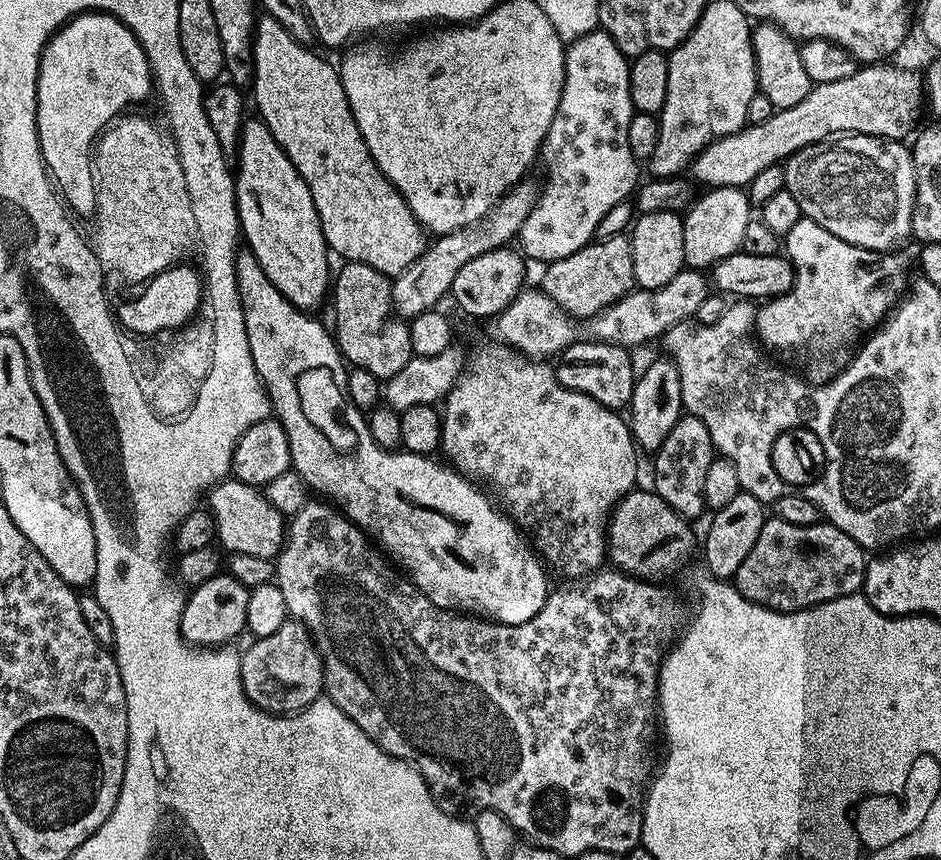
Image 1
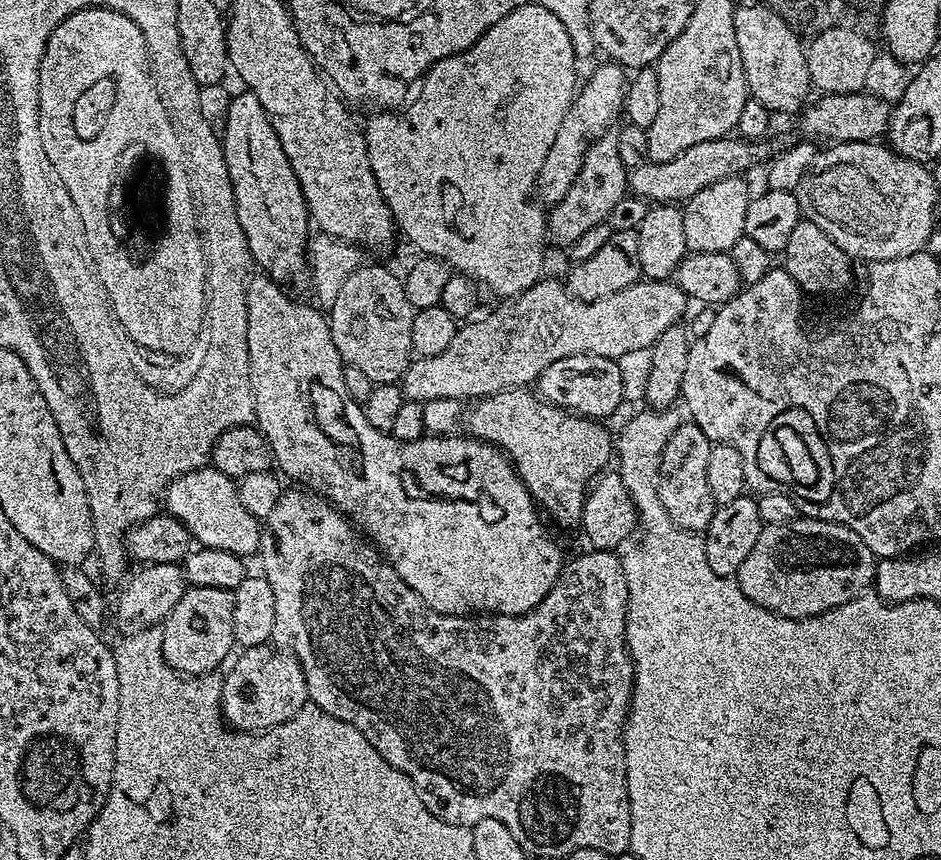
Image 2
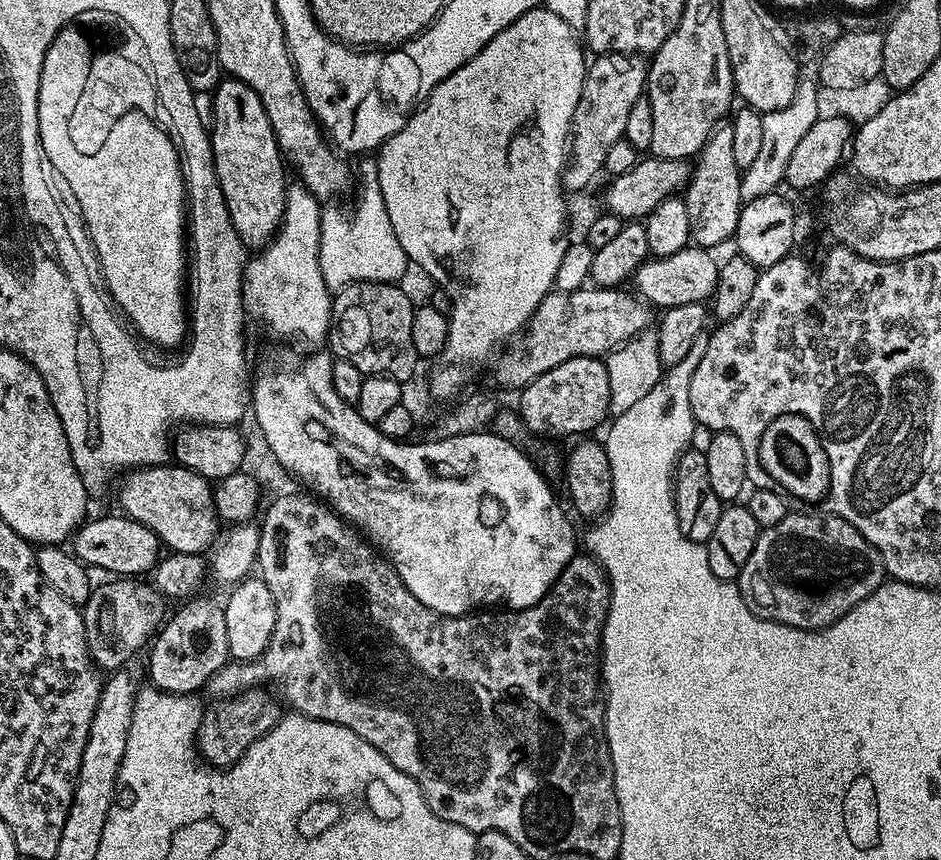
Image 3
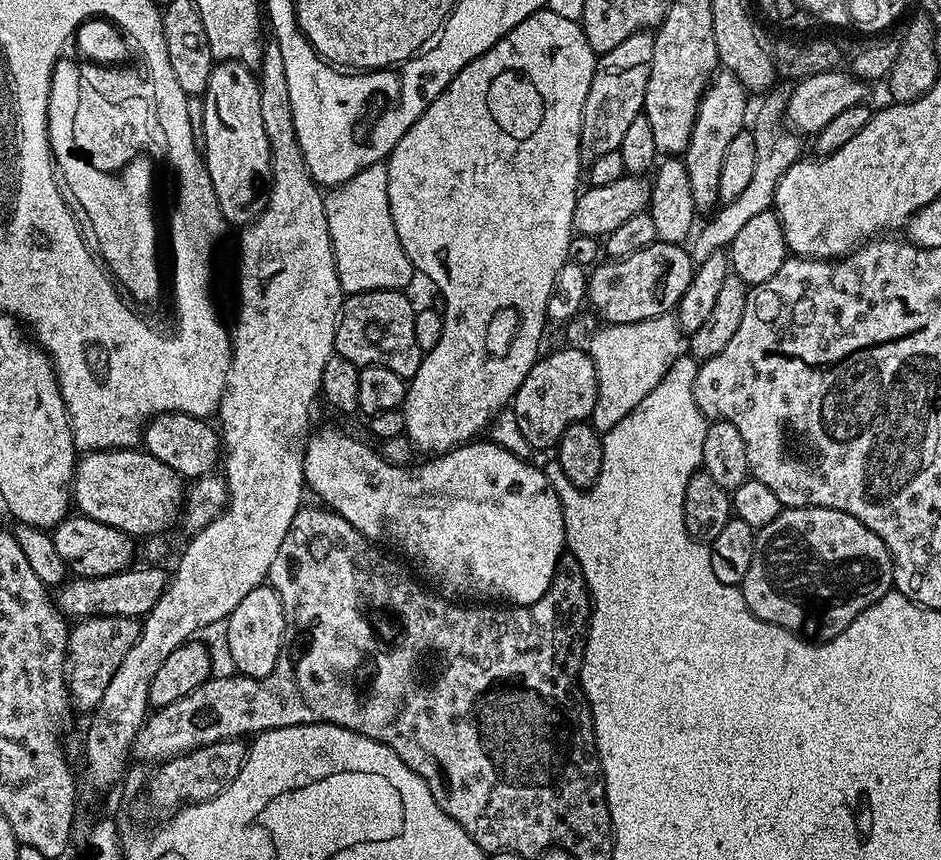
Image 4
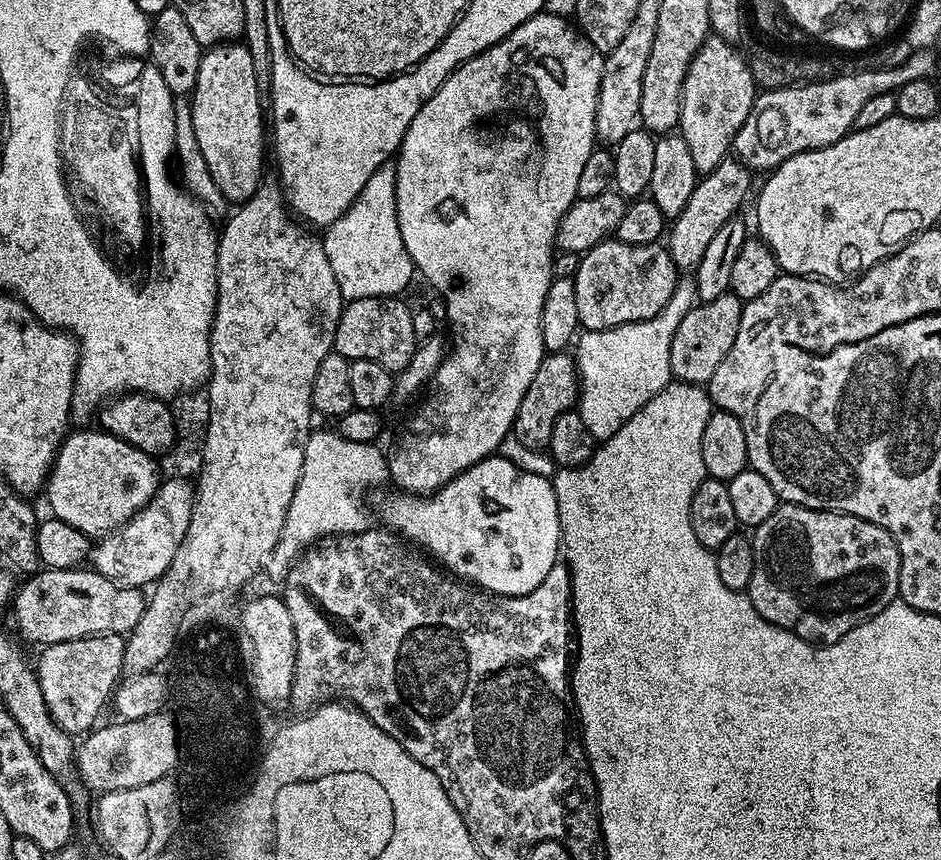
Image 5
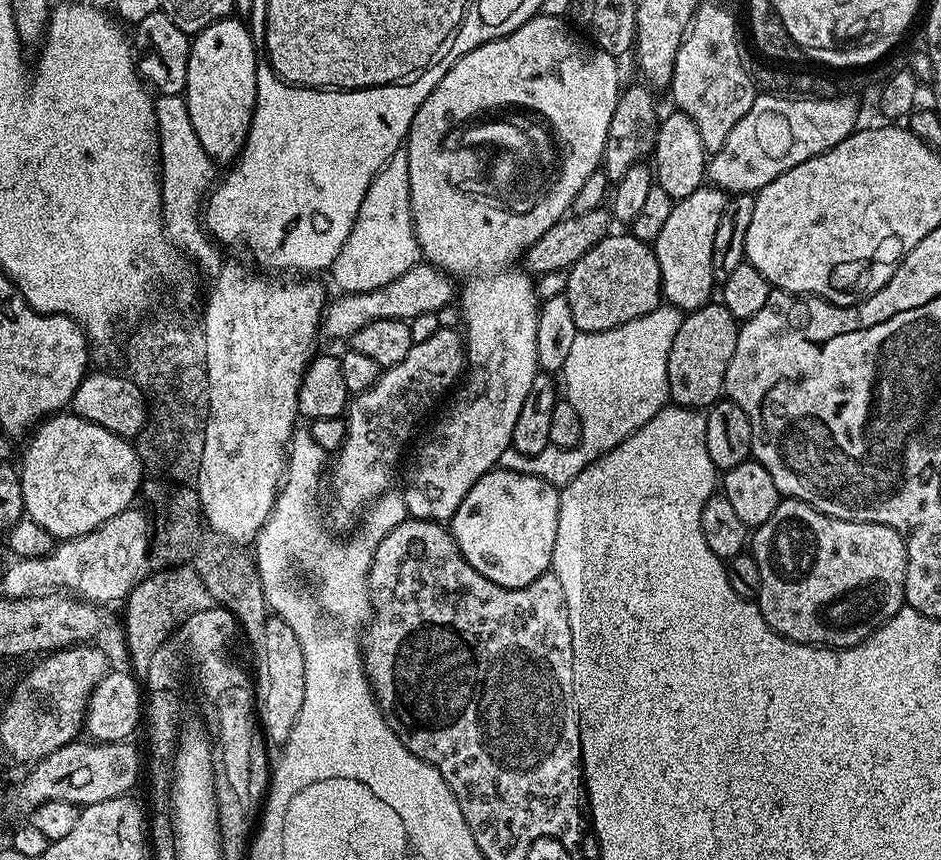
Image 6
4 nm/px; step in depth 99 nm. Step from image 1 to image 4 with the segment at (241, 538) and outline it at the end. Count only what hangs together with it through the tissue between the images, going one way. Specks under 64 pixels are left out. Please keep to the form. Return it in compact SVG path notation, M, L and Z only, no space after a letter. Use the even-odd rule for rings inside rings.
M109 448L89 452L79 457L72 477L72 498L79 515L88 516L94 522L114 526L127 536L139 538L143 532L164 532L175 520L179 521L184 507L186 480L166 462L158 462L147 450L136 448Z

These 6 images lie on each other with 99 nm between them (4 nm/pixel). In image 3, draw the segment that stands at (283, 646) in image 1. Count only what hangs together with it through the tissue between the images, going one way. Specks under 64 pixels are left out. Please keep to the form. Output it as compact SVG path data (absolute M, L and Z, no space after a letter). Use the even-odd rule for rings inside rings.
M253 686L239 696L229 696L221 699L216 708L216 720L211 715L200 719L200 728L196 731L196 746L203 763L221 770L231 768L246 754L248 747L258 738L262 738L280 721L281 701L270 696L263 687Z

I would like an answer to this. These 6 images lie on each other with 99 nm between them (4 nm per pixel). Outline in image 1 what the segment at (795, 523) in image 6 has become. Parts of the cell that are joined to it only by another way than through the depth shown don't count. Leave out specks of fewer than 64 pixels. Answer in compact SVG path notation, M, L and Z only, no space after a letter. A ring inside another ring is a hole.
M768 518L762 534L758 534L758 542L746 554L746 562L738 566L734 583L751 604L761 604L776 612L797 612L834 598L857 595L864 587L867 565L866 549L833 524L794 526Z

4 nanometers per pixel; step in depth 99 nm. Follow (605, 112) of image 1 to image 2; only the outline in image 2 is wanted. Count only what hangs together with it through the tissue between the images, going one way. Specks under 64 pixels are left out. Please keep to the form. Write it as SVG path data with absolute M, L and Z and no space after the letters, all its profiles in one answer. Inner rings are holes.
M605 134L588 148L586 158L582 162L582 170L570 186L570 194L562 198L562 202L551 205L547 213L548 236L556 239L564 246L571 246L575 240L582 238L590 226L598 226L607 221L610 210L628 192L628 173L621 155L618 152L616 136Z

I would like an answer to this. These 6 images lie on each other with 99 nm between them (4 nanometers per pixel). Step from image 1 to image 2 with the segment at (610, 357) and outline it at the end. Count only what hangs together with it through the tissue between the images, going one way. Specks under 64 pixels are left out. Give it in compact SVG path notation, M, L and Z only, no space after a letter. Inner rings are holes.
M574 354L570 358L558 358L558 362L553 362L546 366L546 370L542 370L538 381L538 395L548 404L565 408L575 416L587 416L589 420L604 422L607 421L607 416L612 416L619 410L620 404L625 403L622 394L622 370L617 361L598 354Z

